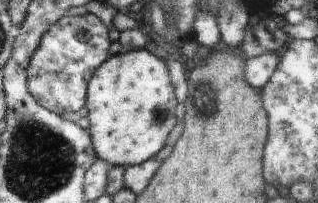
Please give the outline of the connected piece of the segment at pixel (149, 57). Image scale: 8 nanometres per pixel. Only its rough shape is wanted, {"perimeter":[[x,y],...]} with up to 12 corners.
{"perimeter":[[113,55],[88,117],[113,166],[157,157],[177,125],[167,62]]}

